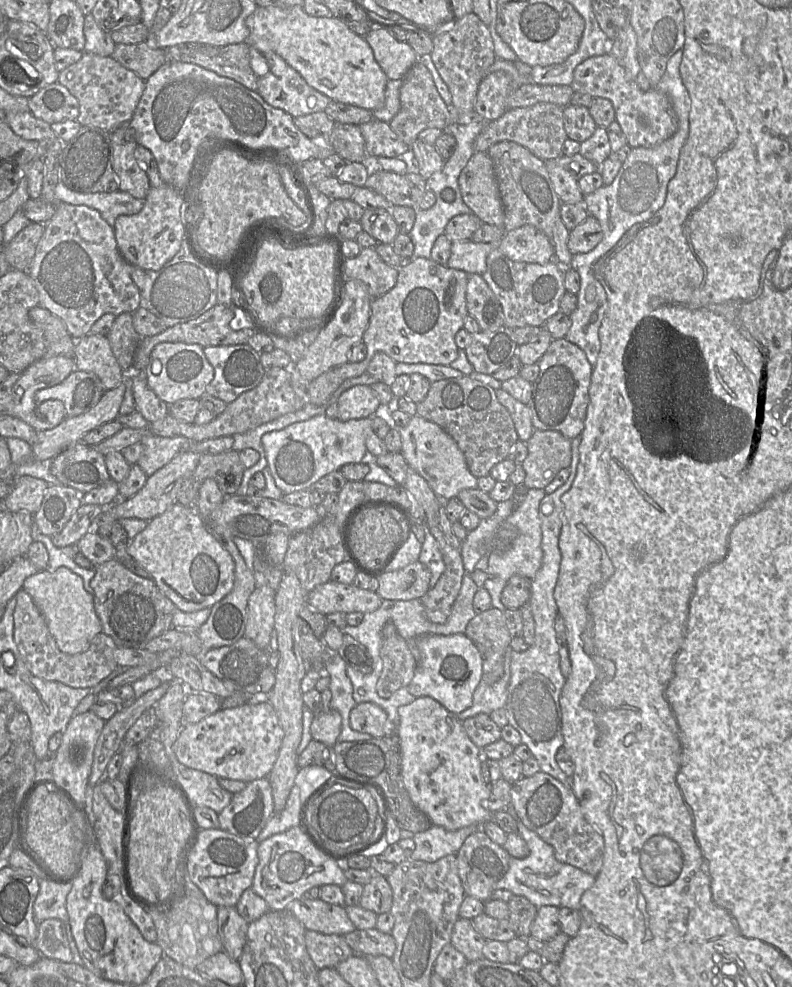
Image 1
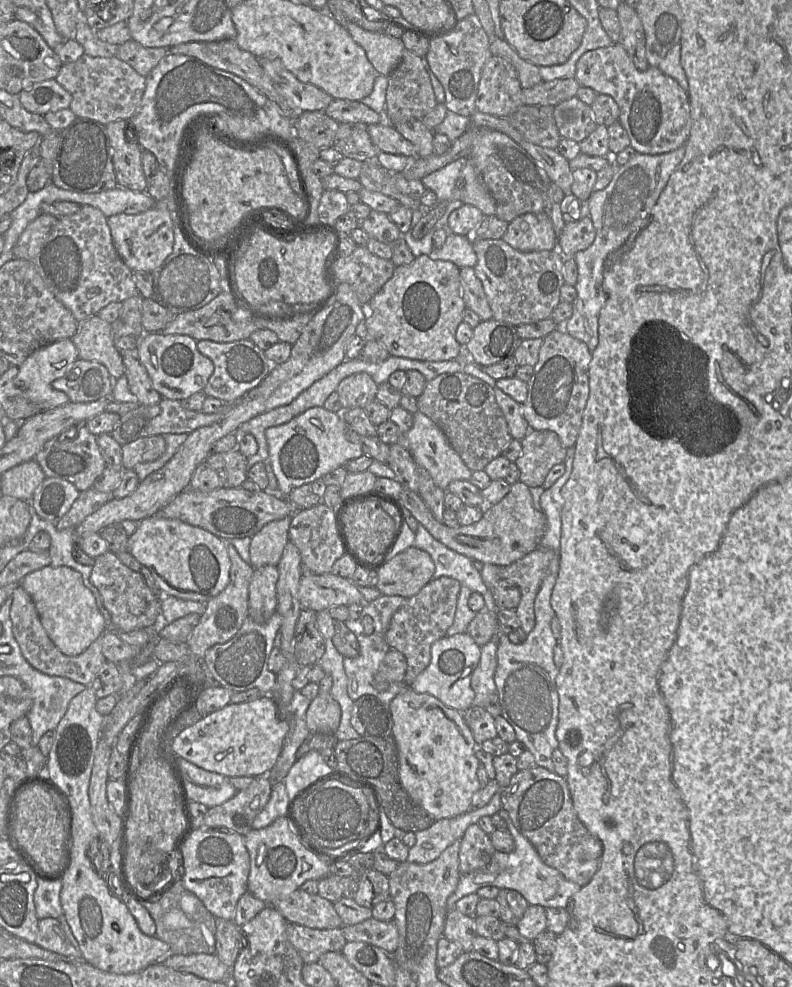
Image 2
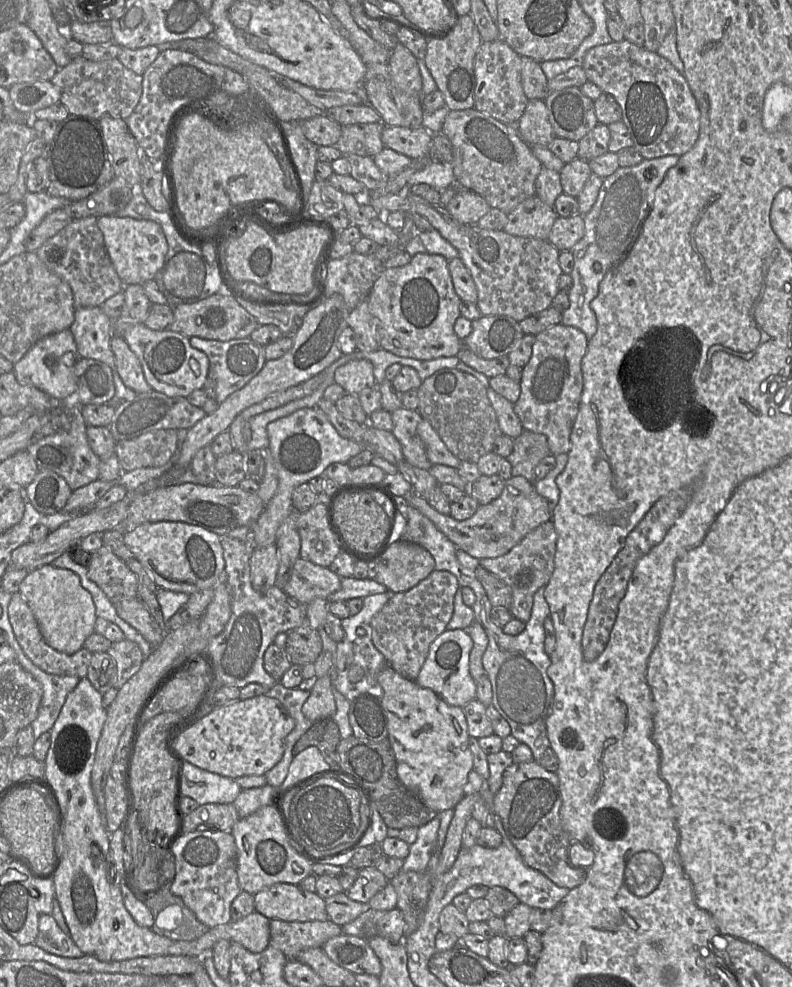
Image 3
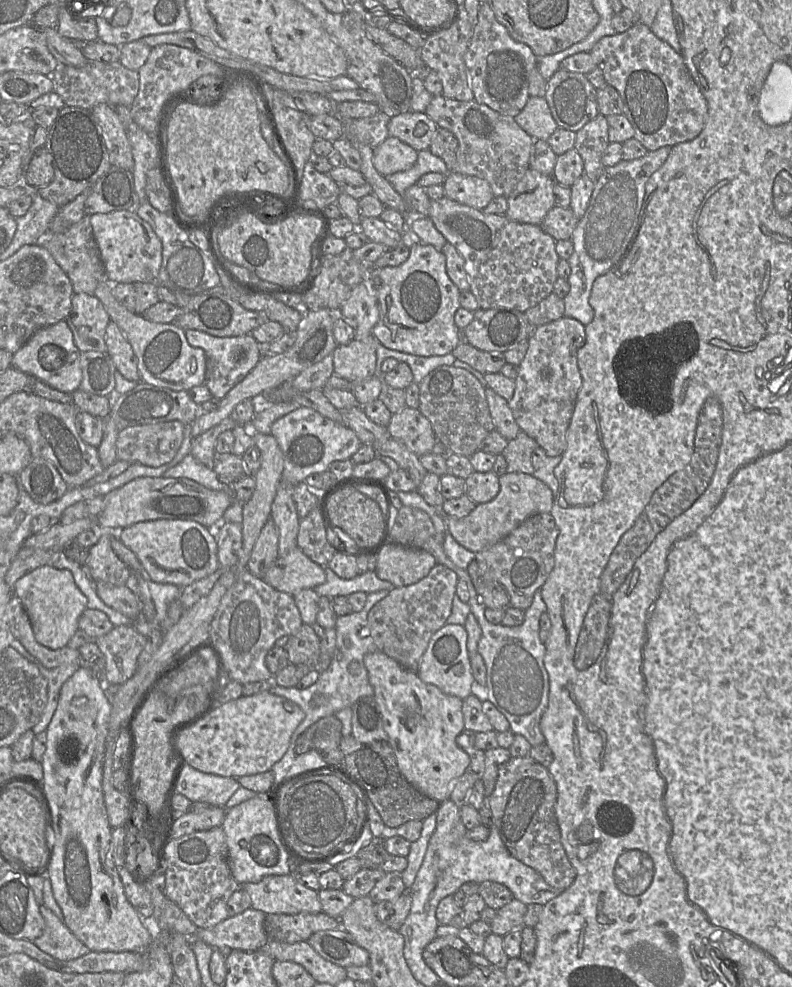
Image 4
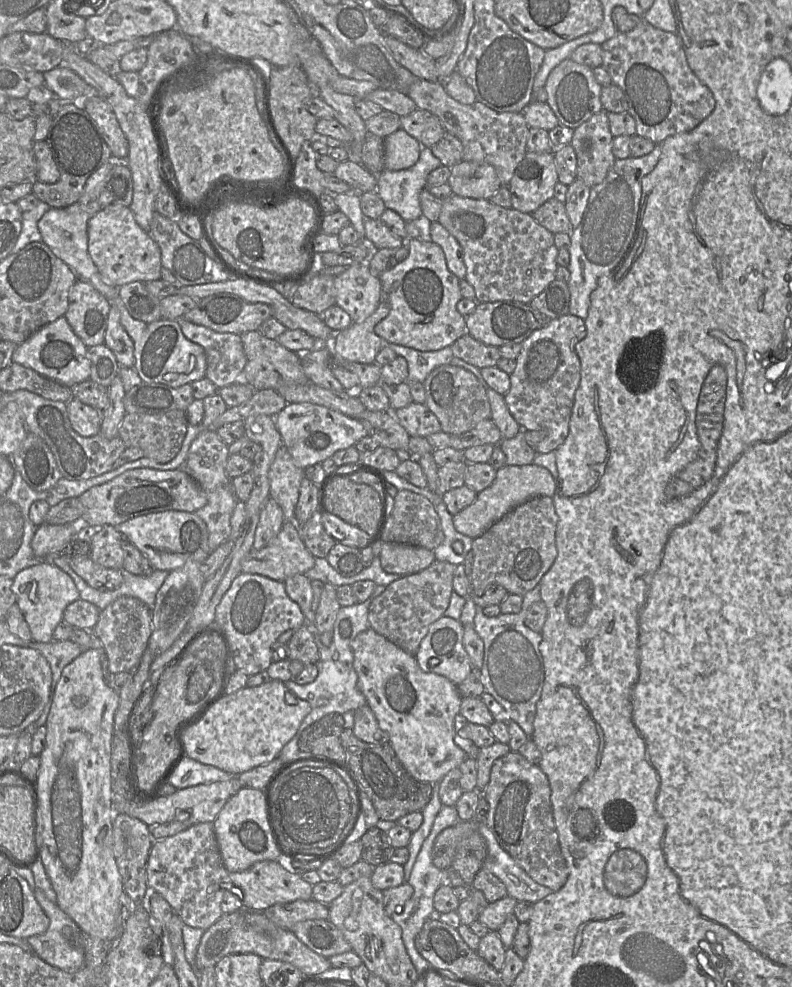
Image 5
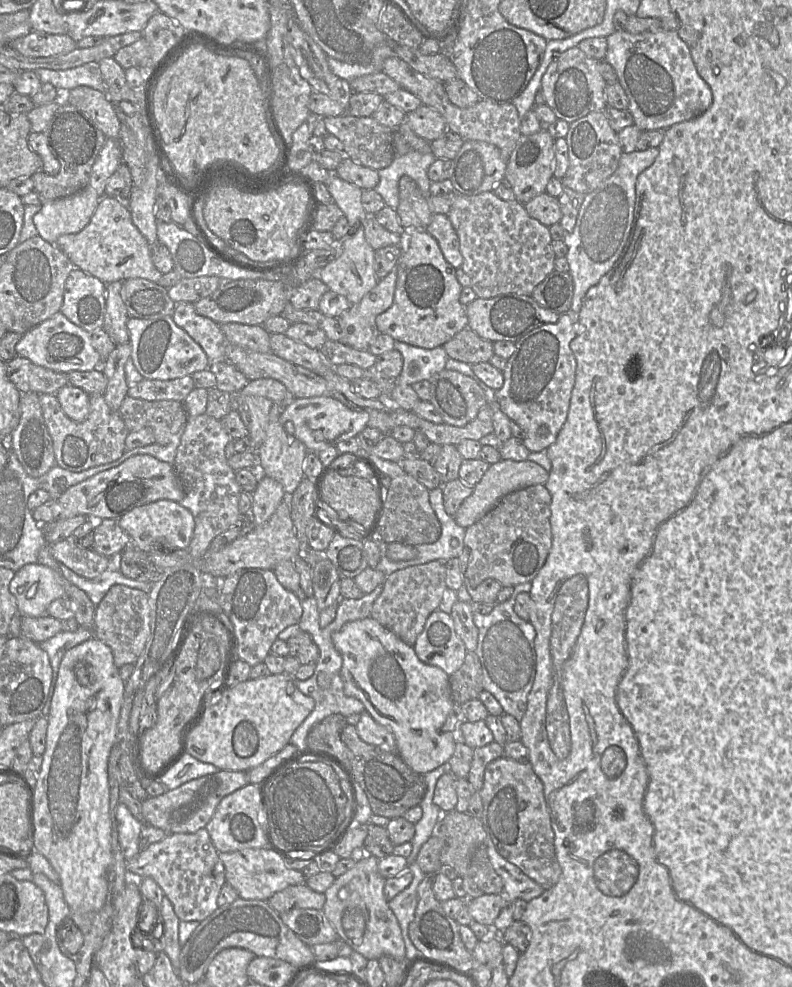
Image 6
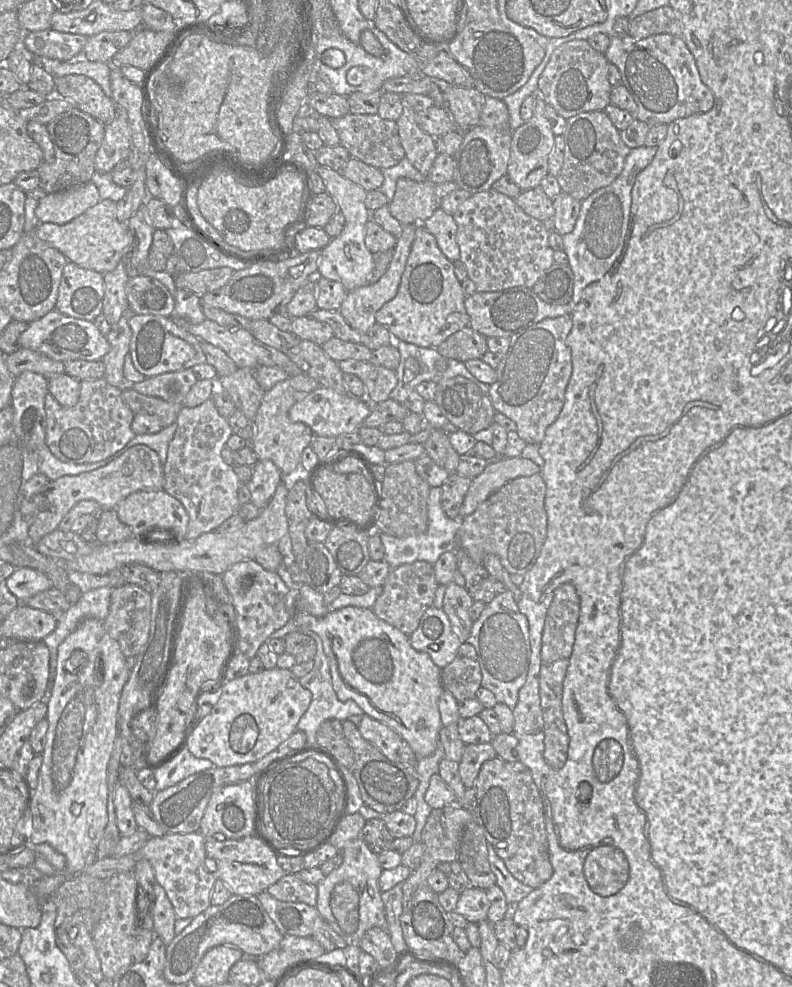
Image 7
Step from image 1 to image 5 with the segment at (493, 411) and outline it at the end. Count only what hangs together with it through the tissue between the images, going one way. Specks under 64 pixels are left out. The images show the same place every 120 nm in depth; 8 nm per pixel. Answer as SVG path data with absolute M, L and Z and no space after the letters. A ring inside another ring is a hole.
M450 364L436 367L423 382L425 405L437 417L441 431L459 435L473 429L479 422L491 419L486 390L470 371Z

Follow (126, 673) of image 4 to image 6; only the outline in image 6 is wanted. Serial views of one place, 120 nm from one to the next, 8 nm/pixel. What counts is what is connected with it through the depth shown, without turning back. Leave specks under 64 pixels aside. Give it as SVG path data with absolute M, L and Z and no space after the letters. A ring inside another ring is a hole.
M124 585L112 586L96 607L94 636L110 647L118 668L135 664L150 636L148 594Z

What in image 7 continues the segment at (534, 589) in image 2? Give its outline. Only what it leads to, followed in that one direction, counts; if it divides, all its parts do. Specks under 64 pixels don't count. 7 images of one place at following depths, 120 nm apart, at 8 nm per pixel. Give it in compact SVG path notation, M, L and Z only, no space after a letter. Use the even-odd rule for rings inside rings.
M540 472L532 476L519 477L509 481L491 494L473 513L460 520L458 547L462 548L479 565L483 565L485 555L495 554L500 558L502 566L510 574L524 576L535 564L546 539L545 494L546 484Z

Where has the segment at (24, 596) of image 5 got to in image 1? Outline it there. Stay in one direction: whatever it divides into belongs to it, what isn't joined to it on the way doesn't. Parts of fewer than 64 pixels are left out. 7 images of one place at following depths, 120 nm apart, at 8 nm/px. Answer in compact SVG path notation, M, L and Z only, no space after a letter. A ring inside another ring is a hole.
M69 568L38 571L25 579L22 589L33 599L62 652L70 655L85 652L93 638L102 631L102 624L94 607L94 597L85 590L83 579Z

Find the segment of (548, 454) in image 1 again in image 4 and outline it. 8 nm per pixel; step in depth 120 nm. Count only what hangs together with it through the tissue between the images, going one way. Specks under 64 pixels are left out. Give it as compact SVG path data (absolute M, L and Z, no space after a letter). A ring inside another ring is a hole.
M520 429L518 435L508 441L501 453L507 462L507 472L522 472L532 475L535 468L532 465L531 456L537 446L536 440Z

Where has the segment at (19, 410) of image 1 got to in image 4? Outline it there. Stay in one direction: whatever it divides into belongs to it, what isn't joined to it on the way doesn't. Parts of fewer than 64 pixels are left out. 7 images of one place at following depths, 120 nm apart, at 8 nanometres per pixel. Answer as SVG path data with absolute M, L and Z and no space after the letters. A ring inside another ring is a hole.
M62 320L36 332L13 354L11 367L32 375L58 391L72 394L82 382L80 358L81 352L74 343L73 334L67 322Z

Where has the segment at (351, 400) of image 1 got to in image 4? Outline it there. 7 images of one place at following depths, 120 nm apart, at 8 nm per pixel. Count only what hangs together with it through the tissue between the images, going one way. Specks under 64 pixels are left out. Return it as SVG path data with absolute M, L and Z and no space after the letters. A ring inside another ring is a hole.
M372 334L365 339L353 339L346 345L338 345L333 351L333 372L334 374L354 383L362 381L375 374L376 348L380 343Z

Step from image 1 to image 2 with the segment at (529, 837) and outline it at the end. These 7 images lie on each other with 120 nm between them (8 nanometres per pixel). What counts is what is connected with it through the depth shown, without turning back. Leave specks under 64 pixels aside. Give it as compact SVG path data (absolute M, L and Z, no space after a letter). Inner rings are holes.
M501 808L498 814L506 822L507 830L515 841L514 851L509 853L495 851L486 866L467 874L460 874L457 888L447 899L448 911L455 908L455 903L459 899L468 894L476 893L483 886L496 886L500 889L516 890L530 905L566 909L569 899L581 889L581 886L567 880L558 870L543 862L534 846L514 826L505 809Z

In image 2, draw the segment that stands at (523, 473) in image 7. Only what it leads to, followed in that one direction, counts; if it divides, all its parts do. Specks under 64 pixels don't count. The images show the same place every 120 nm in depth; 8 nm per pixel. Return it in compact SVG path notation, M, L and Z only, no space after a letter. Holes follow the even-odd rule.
M521 481L512 484L500 502L487 505L478 522L467 526L449 527L437 521L420 495L408 488L403 488L396 498L434 538L471 560L485 564L508 566L516 562L540 546L546 531L545 514L535 509L529 487Z

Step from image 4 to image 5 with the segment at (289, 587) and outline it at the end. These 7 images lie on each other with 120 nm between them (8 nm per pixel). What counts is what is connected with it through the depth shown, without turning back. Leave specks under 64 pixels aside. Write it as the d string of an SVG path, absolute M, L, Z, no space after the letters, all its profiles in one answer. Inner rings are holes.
M285 521L277 536L262 549L252 549L242 560L242 573L259 574L273 580L284 582L296 574L305 574L313 568L315 557L306 548L300 528L294 521Z

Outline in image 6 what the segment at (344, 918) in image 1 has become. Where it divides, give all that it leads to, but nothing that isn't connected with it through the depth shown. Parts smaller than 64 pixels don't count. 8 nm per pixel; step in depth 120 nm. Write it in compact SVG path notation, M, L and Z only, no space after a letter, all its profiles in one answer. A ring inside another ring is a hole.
M267 847L219 852L219 859L224 865L226 884L231 885L243 899L267 901L288 886L305 884L306 878L301 871L288 868L283 857Z

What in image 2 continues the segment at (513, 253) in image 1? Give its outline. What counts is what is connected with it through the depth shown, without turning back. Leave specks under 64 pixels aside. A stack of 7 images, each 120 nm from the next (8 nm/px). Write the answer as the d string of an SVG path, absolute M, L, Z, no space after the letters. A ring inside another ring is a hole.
M526 213L509 222L502 239L522 252L554 250L557 235L549 217L543 213Z

